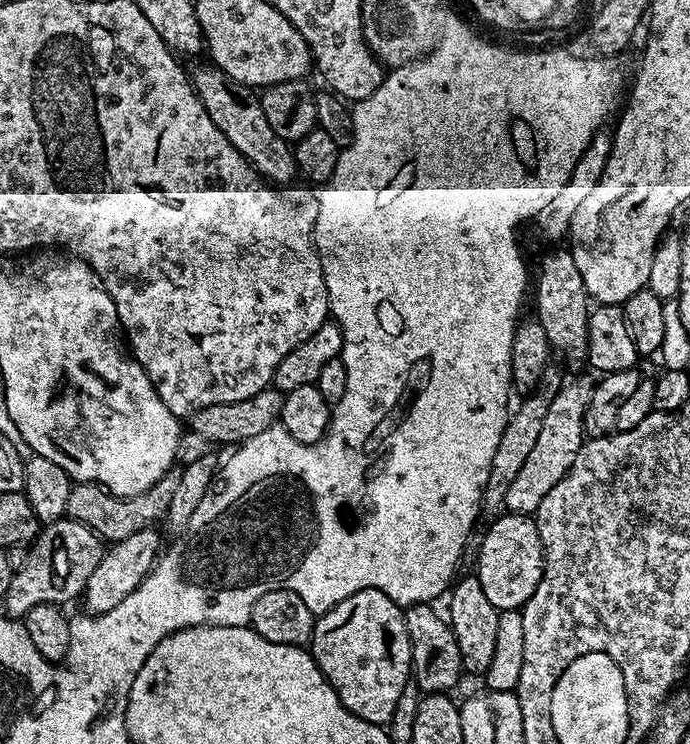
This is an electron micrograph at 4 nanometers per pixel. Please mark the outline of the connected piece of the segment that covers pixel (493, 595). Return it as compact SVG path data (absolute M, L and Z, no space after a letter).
M500 514L480 544L474 574L482 582L486 598L501 610L519 610L538 590L544 573L544 551L535 519L528 514Z

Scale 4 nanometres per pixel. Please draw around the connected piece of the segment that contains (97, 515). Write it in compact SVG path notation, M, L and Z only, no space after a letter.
M170 471L154 486L150 486L148 492L137 496L115 496L108 492L101 484L73 483L70 490L70 502L66 513L67 519L82 522L90 531L96 533L105 542L115 542L122 538L130 538L130 534L138 534L138 530L159 525L167 517L170 510L170 502L174 498L174 490L178 487L179 475Z

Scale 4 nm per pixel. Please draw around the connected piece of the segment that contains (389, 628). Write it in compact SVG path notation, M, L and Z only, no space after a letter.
M373 588L350 594L350 598L316 617L310 651L340 701L355 716L371 724L387 725L394 714L394 706L398 706L398 698L402 698L402 690L410 682L412 671L412 643L406 634L406 622L400 605L386 598L384 592Z

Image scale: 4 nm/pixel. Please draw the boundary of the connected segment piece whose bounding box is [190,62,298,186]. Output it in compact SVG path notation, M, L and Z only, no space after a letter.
M208 62L190 72L190 83L206 114L210 114L210 122L222 130L230 146L234 146L234 150L238 150L238 154L242 154L265 180L276 186L288 186L295 181L292 179L297 179L293 145L274 134L270 122L266 122L266 114L262 114L260 97L253 89L234 82L221 68Z

